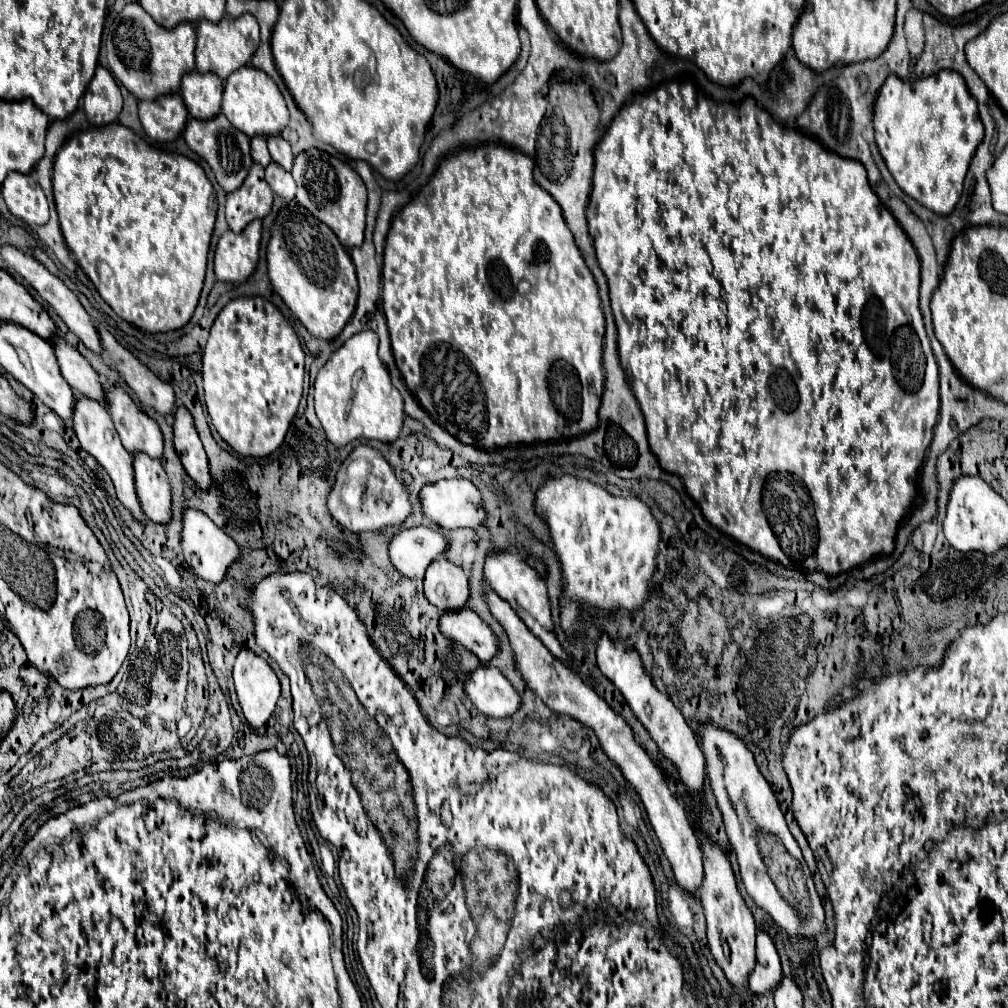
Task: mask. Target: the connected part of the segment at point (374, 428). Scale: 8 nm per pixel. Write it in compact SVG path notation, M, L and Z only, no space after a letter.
M359 332L351 336L315 378L315 412L327 438L337 446L345 446L359 438L393 442L403 424L403 398L393 388L389 372L379 356L379 339L375 332Z

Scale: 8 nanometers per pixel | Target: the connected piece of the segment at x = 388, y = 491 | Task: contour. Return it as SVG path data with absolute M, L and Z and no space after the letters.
M371 446L355 448L355 460L349 456L335 476L335 482L327 496L327 508L331 516L351 532L381 530L401 524L411 514L411 502L405 486L395 478L387 460Z

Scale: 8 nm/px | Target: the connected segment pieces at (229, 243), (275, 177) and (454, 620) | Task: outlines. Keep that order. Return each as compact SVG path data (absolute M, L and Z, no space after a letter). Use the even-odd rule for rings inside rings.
M253 220L243 232L235 234L227 230L215 248L215 278L221 282L243 282L251 276L259 260L259 244L261 244L261 220Z
M271 162L265 168L265 180L267 180L269 188L277 196L281 196L287 202L295 200L295 180L293 180L293 176L291 176L289 170L285 170L283 166L279 166L277 162Z
M445 610L439 616L441 634L473 652L481 662L489 662L497 652L497 642L491 628L471 610Z

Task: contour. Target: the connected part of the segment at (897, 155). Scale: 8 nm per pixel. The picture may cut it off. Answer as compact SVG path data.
M949 70L937 72L927 78L917 78L913 82L905 82L903 78L891 74L875 98L873 128L879 152L899 188L905 194L917 198L925 208L937 214L949 214L961 196L969 160L973 158L973 152L977 150L977 144L983 136L979 106L977 100L969 94L965 80L957 72Z

